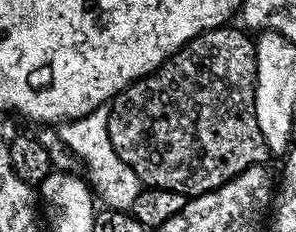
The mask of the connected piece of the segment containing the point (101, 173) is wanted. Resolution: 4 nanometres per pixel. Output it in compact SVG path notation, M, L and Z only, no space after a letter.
M109 106L97 107L84 117L63 122L57 130L68 150L78 156L84 171L86 167L87 173L90 174L88 183L96 192L97 198L101 202L103 199L110 207L116 207L115 210L128 211L132 202L136 201L136 197L144 189L144 184L126 162L120 161L116 149L112 149L112 141L108 137L109 116Z

